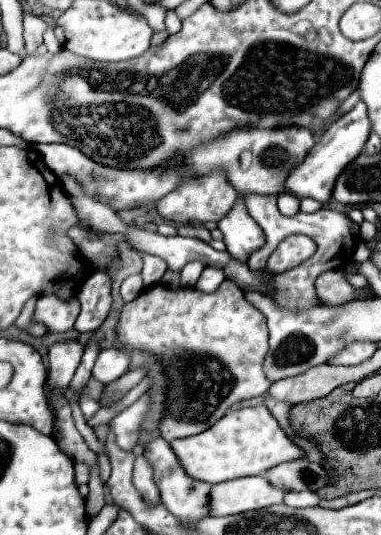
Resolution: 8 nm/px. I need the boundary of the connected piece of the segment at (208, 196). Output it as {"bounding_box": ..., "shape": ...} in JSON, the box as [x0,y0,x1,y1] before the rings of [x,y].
{"bounding_box":[157,171,239,223],"shape":[[[215,171],[211,175],[197,177],[197,179],[191,179],[191,181],[185,181],[183,185],[179,185],[173,193],[165,195],[157,203],[157,211],[161,217],[175,221],[175,223],[187,223],[191,219],[197,219],[203,223],[207,223],[207,221],[219,223],[231,211],[231,207],[235,205],[237,199],[239,199],[239,193],[227,183],[225,175],[221,171]]]}

